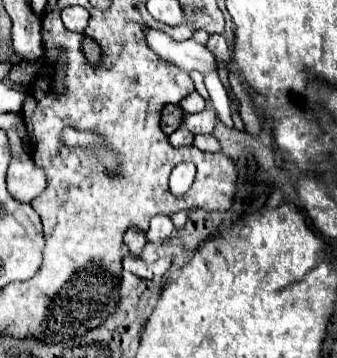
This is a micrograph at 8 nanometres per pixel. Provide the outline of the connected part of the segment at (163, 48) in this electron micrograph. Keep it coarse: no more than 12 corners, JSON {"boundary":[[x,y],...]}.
{"boundary":[[143,29],[161,59],[183,71],[215,69],[213,53],[193,39],[173,41],[167,33]]}

